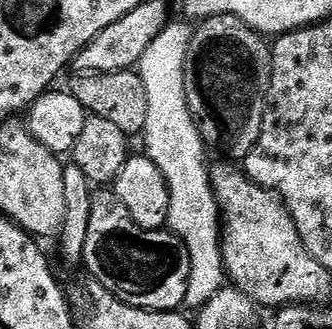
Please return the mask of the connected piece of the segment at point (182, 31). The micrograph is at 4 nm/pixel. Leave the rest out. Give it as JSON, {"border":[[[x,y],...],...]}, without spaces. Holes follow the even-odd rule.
{"border":[[[169,22],[140,58],[138,74],[146,89],[146,125],[142,132],[143,154],[158,167],[170,189],[167,226],[180,238],[188,260],[188,288],[184,307],[199,309],[226,285],[224,254],[220,248],[220,206],[212,191],[209,164],[204,164],[206,148],[184,96],[184,62],[193,28],[187,22]],[[188,26],[188,27],[187,27]]]}

